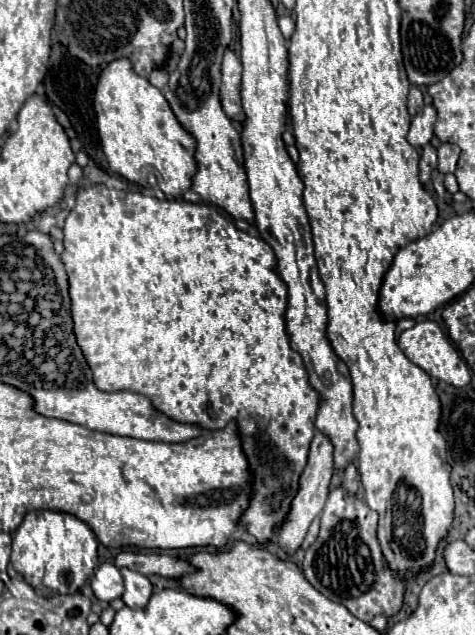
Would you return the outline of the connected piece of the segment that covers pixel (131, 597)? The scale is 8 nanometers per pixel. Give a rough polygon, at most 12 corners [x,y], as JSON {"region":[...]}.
{"region":[[121,569],[125,579],[123,601],[141,609],[151,597],[151,581],[131,569]]}

